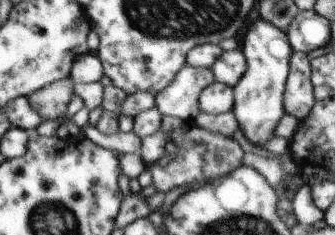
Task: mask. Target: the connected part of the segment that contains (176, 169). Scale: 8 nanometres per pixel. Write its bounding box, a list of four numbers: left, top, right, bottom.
[150,123,245,192]

